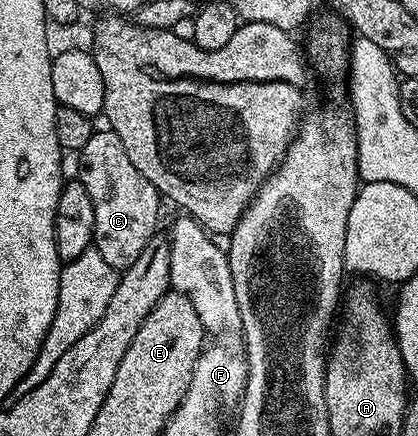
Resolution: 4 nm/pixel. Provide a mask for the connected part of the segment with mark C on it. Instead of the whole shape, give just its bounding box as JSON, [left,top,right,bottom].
[77,128,159,271]

